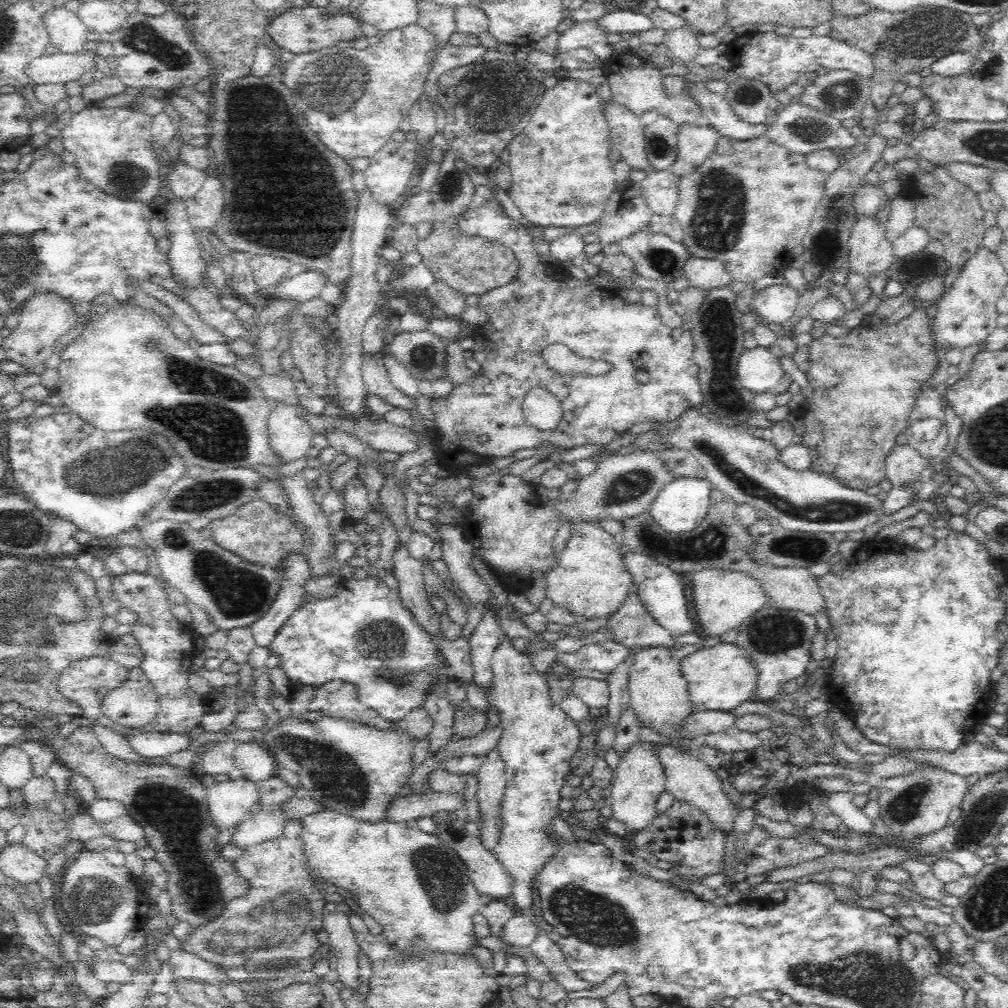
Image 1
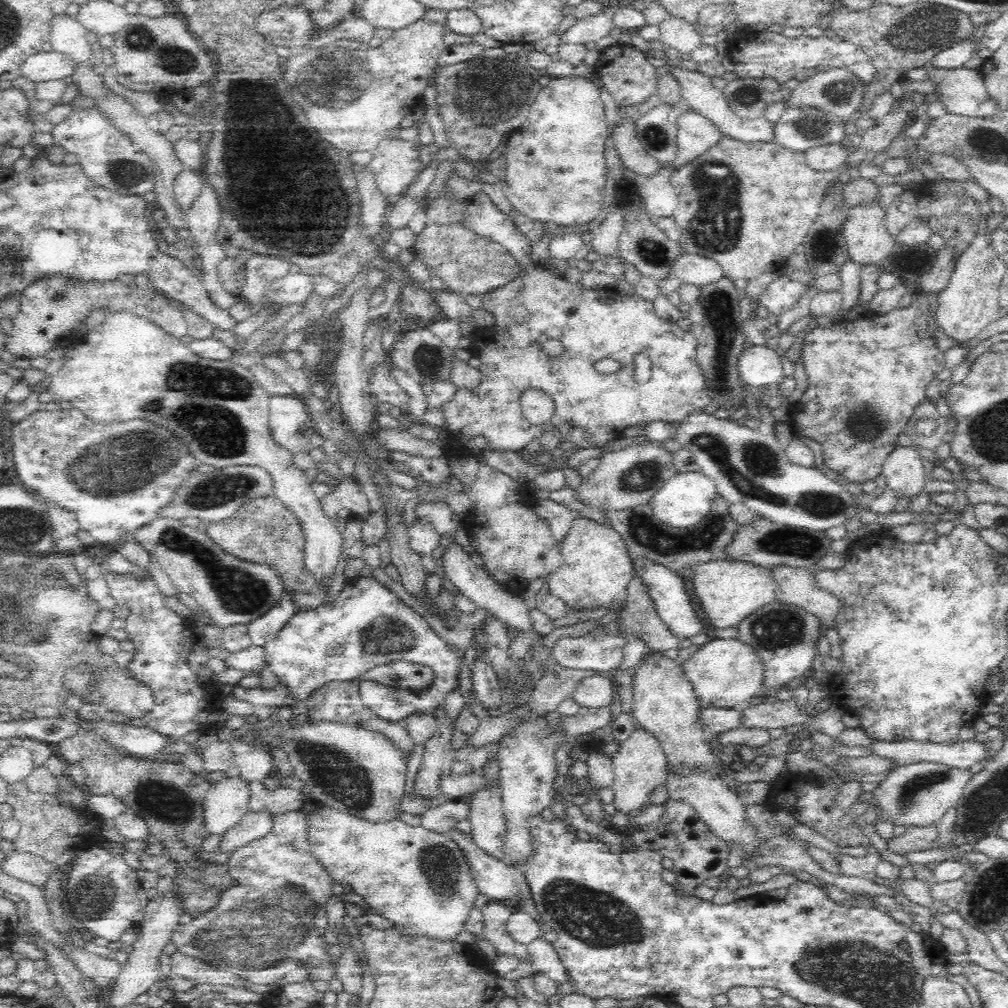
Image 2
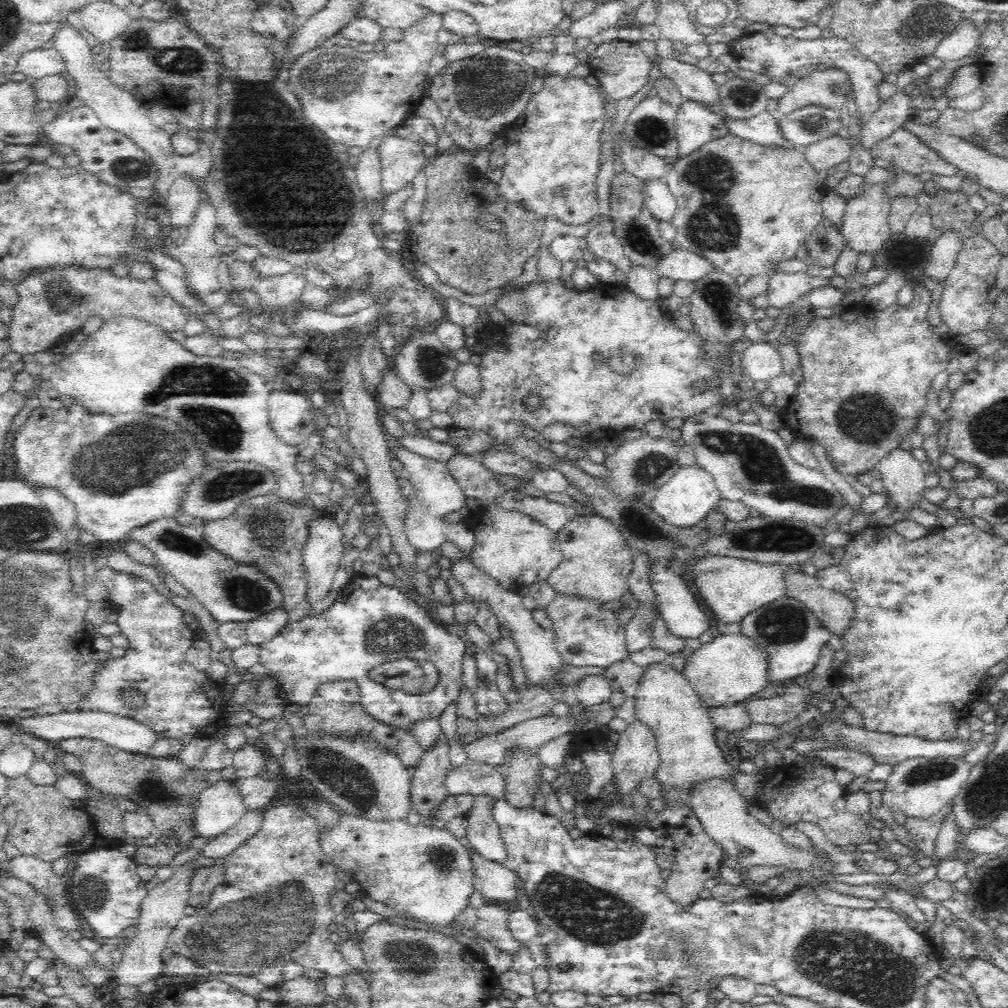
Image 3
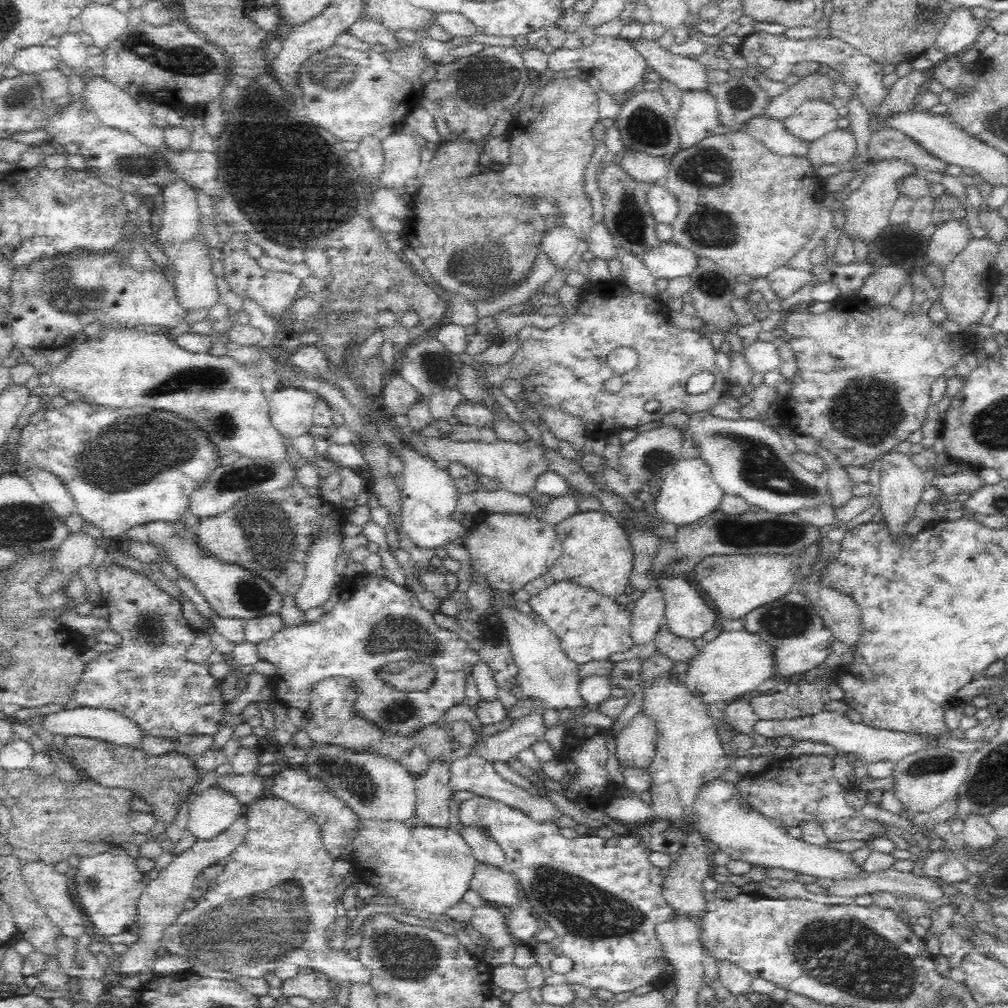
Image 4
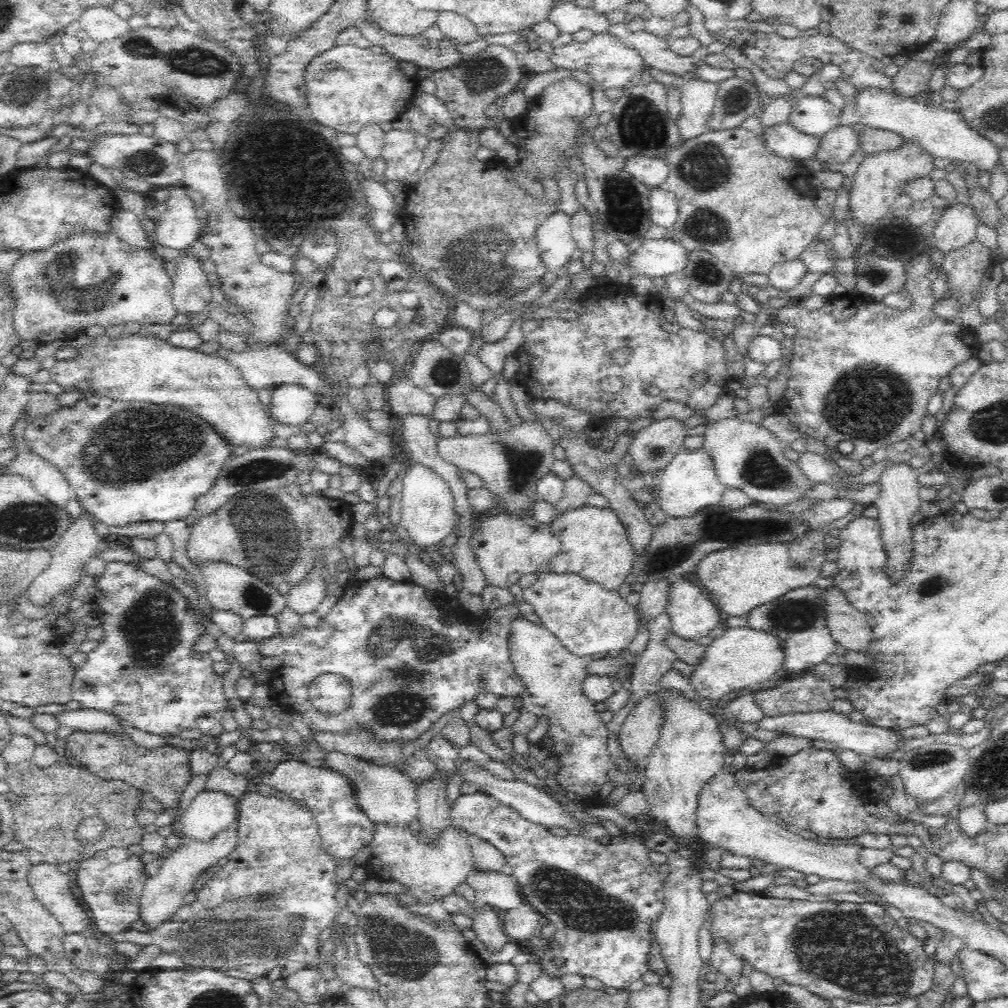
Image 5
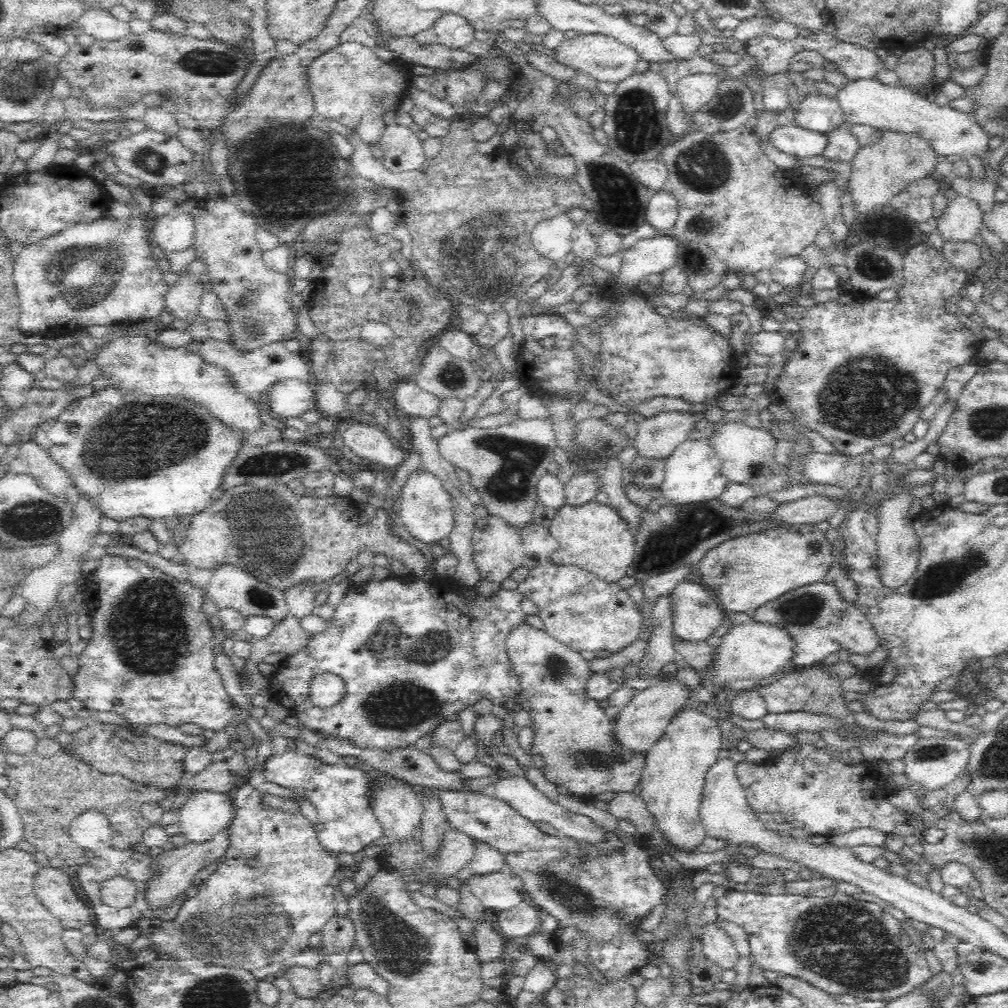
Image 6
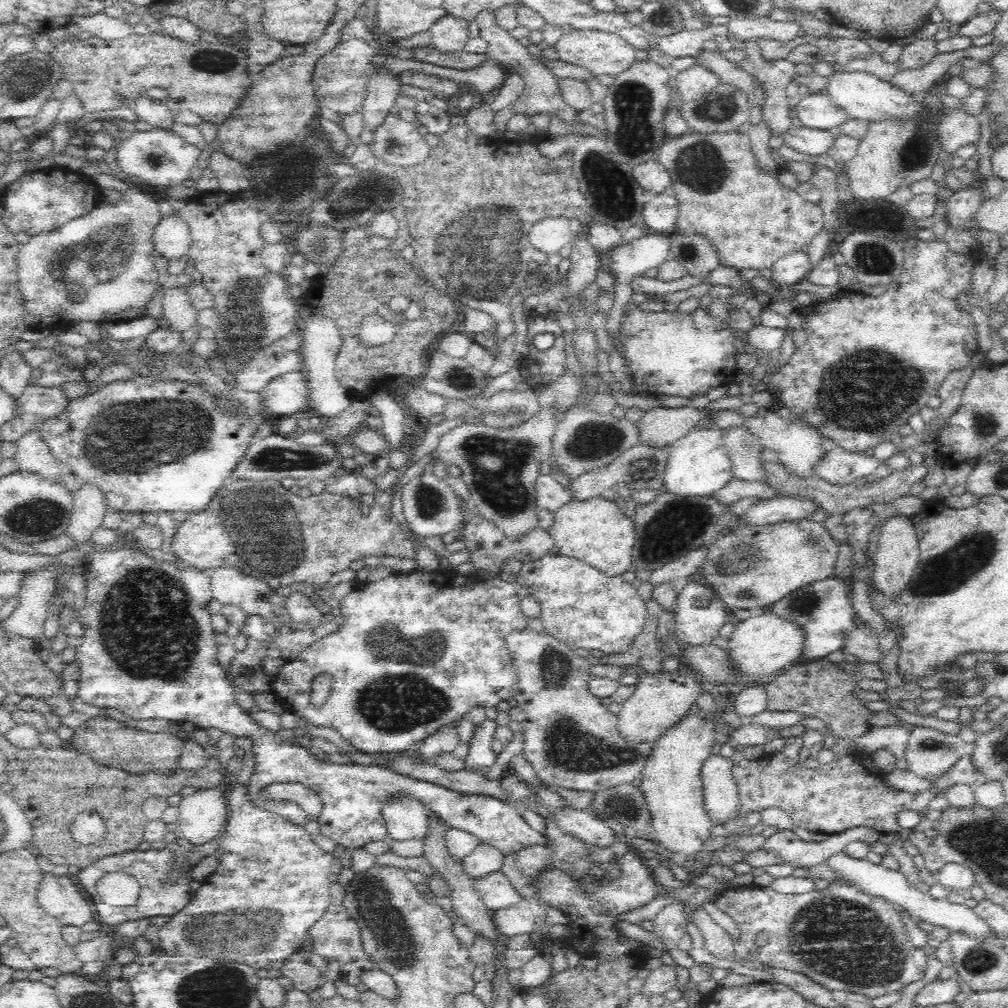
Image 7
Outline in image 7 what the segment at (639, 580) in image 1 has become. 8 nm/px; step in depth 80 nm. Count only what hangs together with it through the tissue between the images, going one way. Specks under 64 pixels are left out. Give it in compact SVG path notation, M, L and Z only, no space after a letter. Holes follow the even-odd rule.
M690 581L684 587L678 588L678 600L674 613L674 634L679 644L692 647L712 644L718 638L720 628L728 622L729 613L730 611L723 602L714 594L714 590L710 592L708 587Z

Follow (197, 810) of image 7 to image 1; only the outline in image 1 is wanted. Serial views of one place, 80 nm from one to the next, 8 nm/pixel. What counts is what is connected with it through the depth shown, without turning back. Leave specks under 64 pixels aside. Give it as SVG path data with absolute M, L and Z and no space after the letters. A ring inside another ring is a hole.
M233 774L223 782L208 781L207 809L211 823L217 830L233 828L251 816L252 805L260 797L257 785L240 774Z

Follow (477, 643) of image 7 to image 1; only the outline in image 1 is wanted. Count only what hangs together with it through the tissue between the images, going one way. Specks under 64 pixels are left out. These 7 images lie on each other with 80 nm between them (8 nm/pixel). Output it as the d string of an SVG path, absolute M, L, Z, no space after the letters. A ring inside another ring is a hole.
M373 573L363 580L343 579L331 598L304 603L284 623L267 649L269 654L280 658L279 668L295 690L304 686L322 686L330 681L354 683L366 710L375 711L384 720L400 723L414 708L424 707L430 688L456 678L432 633L403 605L398 590L390 590ZM382 667L400 669L402 678L392 682L378 678L375 672Z

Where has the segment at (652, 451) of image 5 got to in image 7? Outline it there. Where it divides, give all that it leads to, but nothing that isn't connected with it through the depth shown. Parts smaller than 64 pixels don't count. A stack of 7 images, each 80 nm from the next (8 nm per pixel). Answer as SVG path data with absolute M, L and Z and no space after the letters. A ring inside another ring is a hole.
M691 403L680 408L652 408L644 411L644 416L638 421L640 439L644 443L654 443L656 447L666 445L670 448L676 439L684 436L711 413L708 408L696 408Z

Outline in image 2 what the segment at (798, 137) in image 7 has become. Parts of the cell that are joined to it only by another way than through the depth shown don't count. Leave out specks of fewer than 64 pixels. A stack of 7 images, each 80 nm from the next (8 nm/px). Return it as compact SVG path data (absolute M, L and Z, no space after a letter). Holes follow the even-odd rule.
M674 66L668 75L671 75L678 81L681 88L682 102L688 107L700 111L723 133L723 137L728 136L733 140L740 140L742 143L768 143L775 141L774 123L766 120L765 116L746 120L736 117L736 114L729 109L727 100L723 95L723 91L714 87L711 78L698 70L688 70L688 68L679 68Z

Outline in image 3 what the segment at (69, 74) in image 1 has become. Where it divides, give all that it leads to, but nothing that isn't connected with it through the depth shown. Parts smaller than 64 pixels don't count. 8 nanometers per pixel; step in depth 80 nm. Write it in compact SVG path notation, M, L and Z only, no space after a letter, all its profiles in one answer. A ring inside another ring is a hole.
M51 45L24 52L15 66L17 76L31 81L52 74L62 74L65 71L64 60Z

